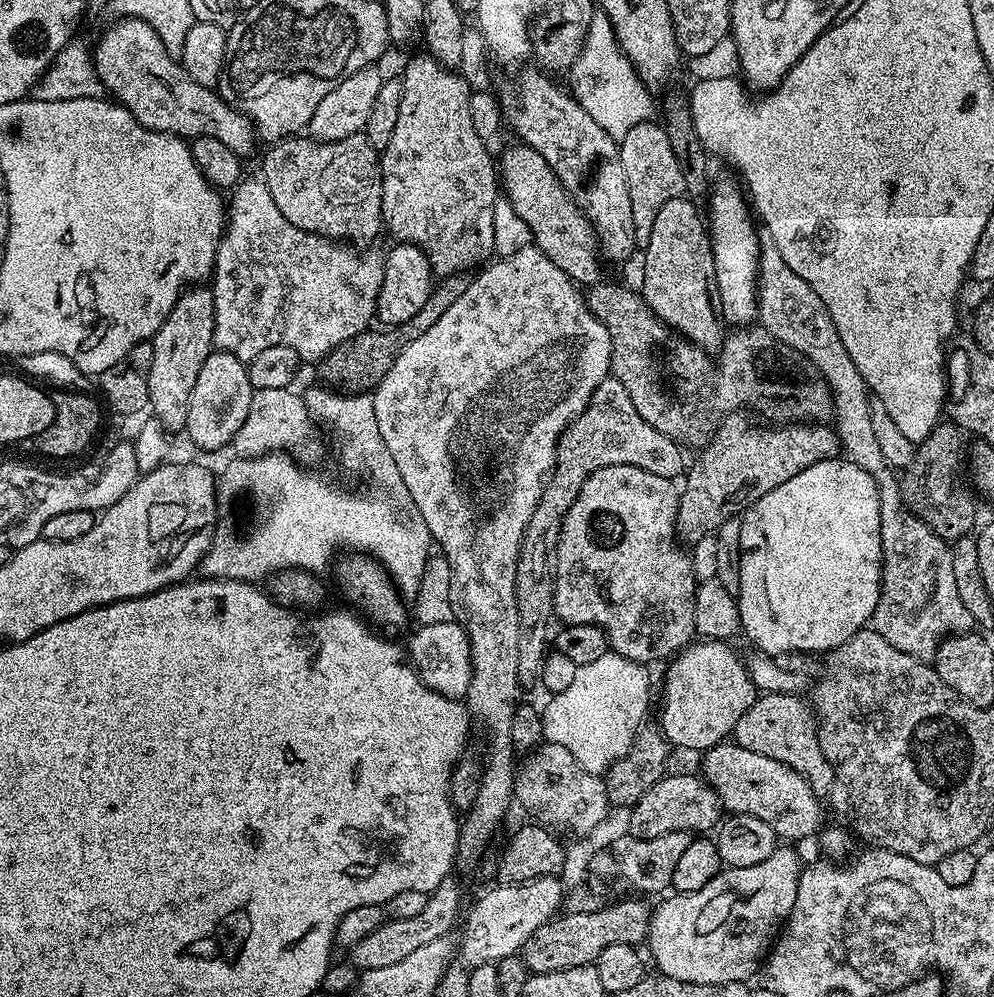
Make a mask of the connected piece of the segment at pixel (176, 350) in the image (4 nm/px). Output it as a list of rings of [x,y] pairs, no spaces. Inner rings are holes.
[[[192,286],[176,297],[174,310],[162,322],[162,326],[151,338],[154,362],[150,362],[148,403],[155,423],[162,425],[169,433],[176,434],[183,429],[186,412],[190,406],[190,390],[198,382],[198,370],[202,362],[214,350],[214,298],[208,286]]]

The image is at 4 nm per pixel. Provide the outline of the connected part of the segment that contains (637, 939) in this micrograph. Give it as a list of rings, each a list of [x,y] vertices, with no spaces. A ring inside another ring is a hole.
[[[647,899],[624,900],[621,904],[605,903],[598,910],[593,912],[568,912],[557,915],[555,918],[547,920],[530,938],[526,938],[524,947],[520,949],[519,956],[526,962],[529,973],[537,972],[557,972],[558,970],[570,970],[574,966],[595,965],[598,954],[606,950],[606,946],[618,946],[619,944],[643,945],[648,939],[648,927],[652,921],[651,903],[647,904]]]

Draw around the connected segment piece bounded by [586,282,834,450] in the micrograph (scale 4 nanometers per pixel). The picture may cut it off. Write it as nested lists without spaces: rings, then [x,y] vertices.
[[[601,282],[587,289],[586,299],[594,318],[598,318],[598,322],[606,326],[606,334],[610,334],[611,375],[618,382],[622,382],[622,386],[626,386],[626,394],[630,394],[638,414],[642,414],[642,418],[646,418],[646,422],[650,422],[654,430],[662,430],[662,434],[666,434],[681,446],[693,444],[696,450],[703,449],[724,417],[731,412],[749,410],[748,408],[761,412],[766,419],[772,420],[768,422],[778,426],[801,422],[828,422],[833,419],[832,392],[820,371],[805,356],[798,354],[798,350],[778,342],[778,338],[771,336],[764,328],[740,326],[729,331],[719,349],[720,357],[715,364],[705,349],[691,344],[671,326],[663,324],[637,289],[635,292],[624,284]]]

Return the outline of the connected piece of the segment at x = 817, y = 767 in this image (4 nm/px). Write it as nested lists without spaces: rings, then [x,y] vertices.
[[[781,692],[761,695],[754,706],[738,718],[734,740],[746,750],[754,750],[754,754],[766,754],[766,758],[774,758],[793,768],[812,787],[816,796],[828,798],[834,786],[834,770],[826,754],[822,754],[816,733],[816,717],[809,705],[802,701],[800,696],[787,696]]]

